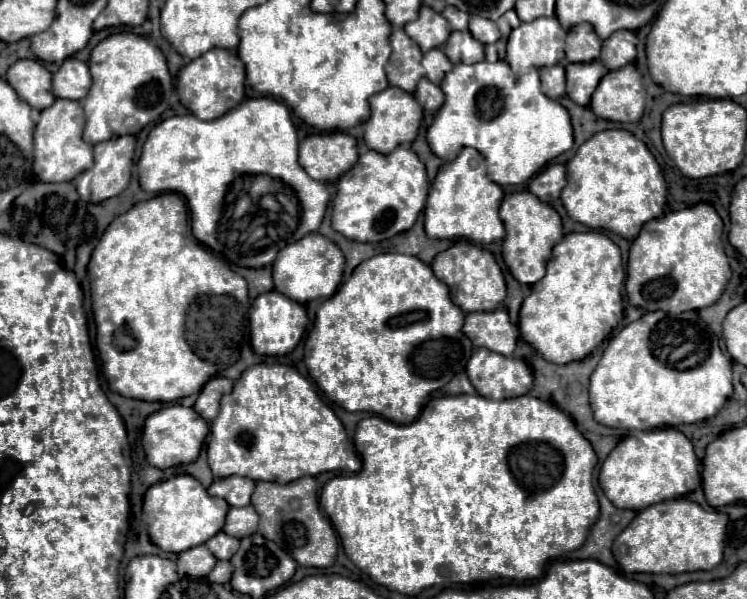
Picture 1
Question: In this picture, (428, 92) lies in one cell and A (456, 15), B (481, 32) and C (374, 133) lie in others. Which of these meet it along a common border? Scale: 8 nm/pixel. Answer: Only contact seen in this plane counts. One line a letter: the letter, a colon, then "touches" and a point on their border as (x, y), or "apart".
A: apart
B: apart
C: touches (418, 102)

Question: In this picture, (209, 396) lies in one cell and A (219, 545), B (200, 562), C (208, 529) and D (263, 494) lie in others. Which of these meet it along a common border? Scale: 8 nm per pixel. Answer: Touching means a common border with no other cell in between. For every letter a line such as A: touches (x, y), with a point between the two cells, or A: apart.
A: apart
B: apart
C: apart
D: apart

